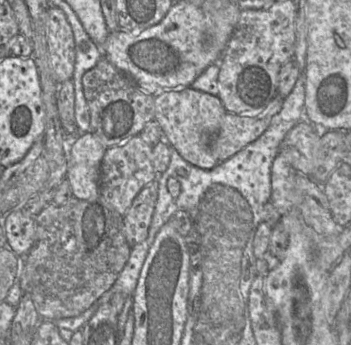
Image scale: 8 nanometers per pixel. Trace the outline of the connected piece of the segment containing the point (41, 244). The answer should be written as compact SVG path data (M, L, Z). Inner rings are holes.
M72 196L63 205L48 204L35 217L34 242L24 256L30 297L42 319L75 317L87 310L115 283L129 259L123 216L99 197L85 201Z

